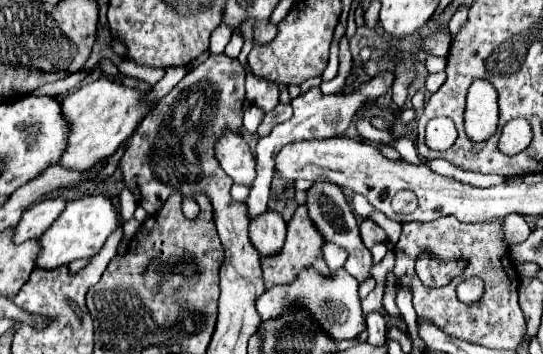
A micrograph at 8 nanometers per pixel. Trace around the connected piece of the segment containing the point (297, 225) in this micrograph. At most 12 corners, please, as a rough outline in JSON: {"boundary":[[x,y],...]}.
{"boundary":[[301,204],[287,224],[279,256],[261,260],[265,288],[291,284],[311,266],[329,276]]}

